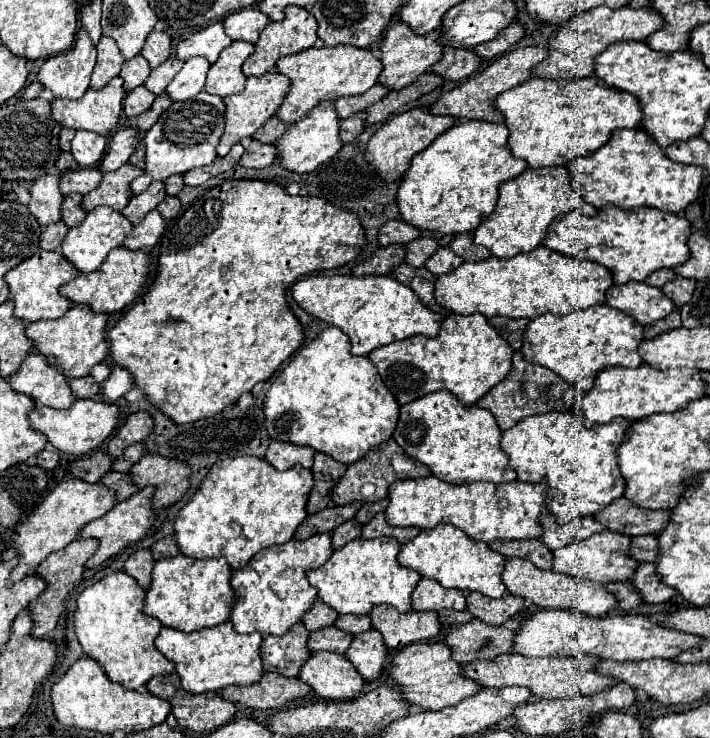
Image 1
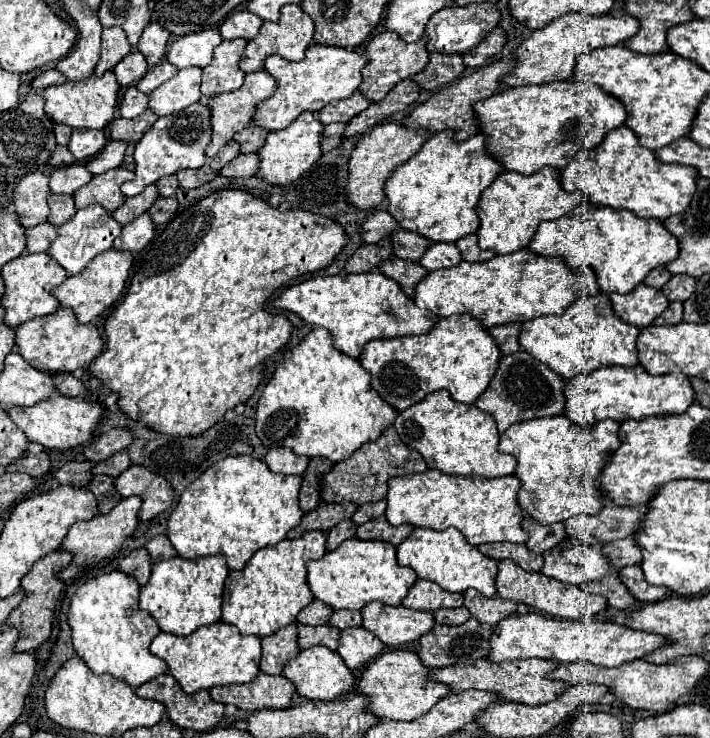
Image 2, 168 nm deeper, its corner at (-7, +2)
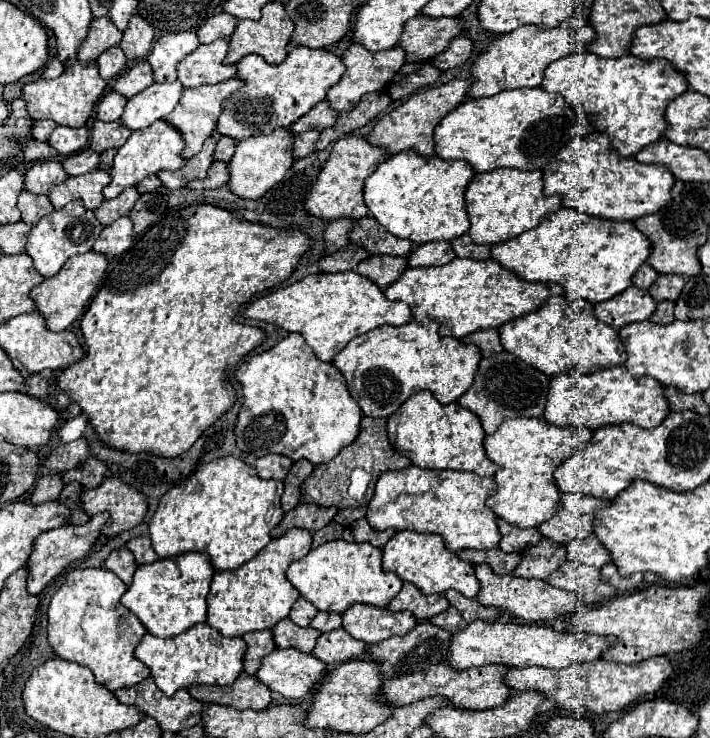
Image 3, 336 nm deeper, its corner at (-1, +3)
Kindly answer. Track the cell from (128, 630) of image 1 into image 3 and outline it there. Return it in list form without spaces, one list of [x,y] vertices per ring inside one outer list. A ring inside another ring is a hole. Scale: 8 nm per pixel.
[[[76,568],[66,574],[64,584],[52,596],[48,606],[46,630],[48,630],[48,644],[52,646],[54,654],[62,660],[70,660],[90,668],[96,682],[106,686],[110,692],[116,692],[118,688],[134,686],[150,676],[148,668],[134,656],[134,648],[140,644],[142,636],[146,634],[146,628],[138,622],[138,618],[128,608],[120,604],[118,596],[122,596],[124,592],[126,592],[126,586],[114,572],[104,568]]]

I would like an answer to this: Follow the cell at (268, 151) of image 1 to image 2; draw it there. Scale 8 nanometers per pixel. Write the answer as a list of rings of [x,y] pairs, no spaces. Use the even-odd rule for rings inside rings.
[[[242,153],[230,165],[234,167],[236,177],[252,177],[252,175],[256,175],[256,171],[260,167],[260,157],[256,153],[248,153],[248,155]]]

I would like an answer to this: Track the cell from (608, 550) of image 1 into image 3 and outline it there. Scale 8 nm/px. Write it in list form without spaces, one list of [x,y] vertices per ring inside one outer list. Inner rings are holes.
[[[542,538],[542,542],[522,552],[522,562],[518,564],[518,568],[514,568],[512,574],[522,578],[546,580],[554,570],[558,570],[562,562],[566,562],[564,544]]]

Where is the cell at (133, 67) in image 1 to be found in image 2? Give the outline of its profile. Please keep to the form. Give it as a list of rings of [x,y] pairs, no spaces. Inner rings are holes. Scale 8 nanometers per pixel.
[[[136,49],[114,67],[114,73],[122,87],[130,87],[130,85],[138,83],[146,71],[148,71],[148,63],[146,63],[144,55]]]

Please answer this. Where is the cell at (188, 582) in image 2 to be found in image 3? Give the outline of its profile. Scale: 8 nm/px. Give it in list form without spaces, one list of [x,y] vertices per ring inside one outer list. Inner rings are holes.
[[[186,552],[182,556],[156,560],[152,564],[138,566],[134,582],[120,602],[136,614],[150,634],[162,638],[178,636],[194,624],[206,622],[206,594],[212,576],[214,568],[202,552]]]

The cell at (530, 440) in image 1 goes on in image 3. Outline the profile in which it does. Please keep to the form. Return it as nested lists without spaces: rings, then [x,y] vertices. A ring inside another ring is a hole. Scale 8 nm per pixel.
[[[516,418],[502,422],[494,434],[484,438],[486,456],[500,466],[494,474],[494,482],[498,486],[496,494],[486,500],[486,506],[498,514],[498,518],[518,528],[536,528],[546,522],[558,510],[560,490],[552,476],[556,466],[590,438],[592,430],[588,428],[560,428],[544,418]]]

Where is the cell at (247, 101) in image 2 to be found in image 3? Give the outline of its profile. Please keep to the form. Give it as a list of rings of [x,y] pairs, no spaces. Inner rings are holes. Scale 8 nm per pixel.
[[[230,78],[226,82],[220,82],[220,84],[206,84],[206,86],[198,86],[198,88],[184,88],[178,106],[166,118],[166,122],[170,122],[170,126],[174,126],[182,134],[184,142],[186,142],[186,146],[182,150],[182,158],[184,160],[188,160],[188,158],[192,158],[194,154],[200,152],[204,140],[208,136],[212,136],[212,132],[216,128],[216,120],[218,120],[218,114],[222,110],[222,102],[232,92],[236,92],[238,88],[242,88],[242,82],[236,80],[236,78]]]

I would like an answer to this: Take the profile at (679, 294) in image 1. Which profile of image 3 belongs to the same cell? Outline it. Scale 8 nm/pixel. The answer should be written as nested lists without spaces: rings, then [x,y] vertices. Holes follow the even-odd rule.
[[[660,274],[648,288],[648,292],[656,302],[662,302],[662,300],[676,300],[682,288],[684,288],[684,278],[680,274]]]

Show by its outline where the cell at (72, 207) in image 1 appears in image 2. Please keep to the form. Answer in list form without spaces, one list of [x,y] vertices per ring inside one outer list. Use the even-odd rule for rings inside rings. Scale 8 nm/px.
[[[50,195],[48,197],[48,205],[50,205],[50,217],[48,217],[48,221],[54,223],[54,225],[66,223],[76,213],[72,195]]]

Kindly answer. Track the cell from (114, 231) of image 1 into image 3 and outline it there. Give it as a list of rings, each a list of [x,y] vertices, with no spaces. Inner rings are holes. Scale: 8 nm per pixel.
[[[74,200],[68,202],[64,208],[54,210],[52,214],[46,214],[46,218],[40,218],[32,230],[30,230],[30,238],[26,244],[26,254],[32,258],[34,268],[44,276],[50,278],[54,276],[68,258],[76,256],[76,254],[84,254],[92,250],[94,240],[100,236],[102,232],[102,224],[96,220],[94,212],[84,208],[82,202]]]

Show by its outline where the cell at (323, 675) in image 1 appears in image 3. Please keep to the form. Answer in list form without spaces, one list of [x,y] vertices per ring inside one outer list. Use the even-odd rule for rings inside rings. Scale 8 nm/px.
[[[276,648],[262,658],[254,678],[288,700],[304,698],[326,674],[326,664],[294,648]]]

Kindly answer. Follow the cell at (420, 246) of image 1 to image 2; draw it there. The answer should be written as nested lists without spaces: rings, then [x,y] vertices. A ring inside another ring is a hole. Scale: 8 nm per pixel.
[[[398,229],[392,233],[392,243],[394,243],[394,253],[400,259],[408,259],[408,261],[418,261],[424,251],[432,245],[430,239],[424,239],[422,235]]]

